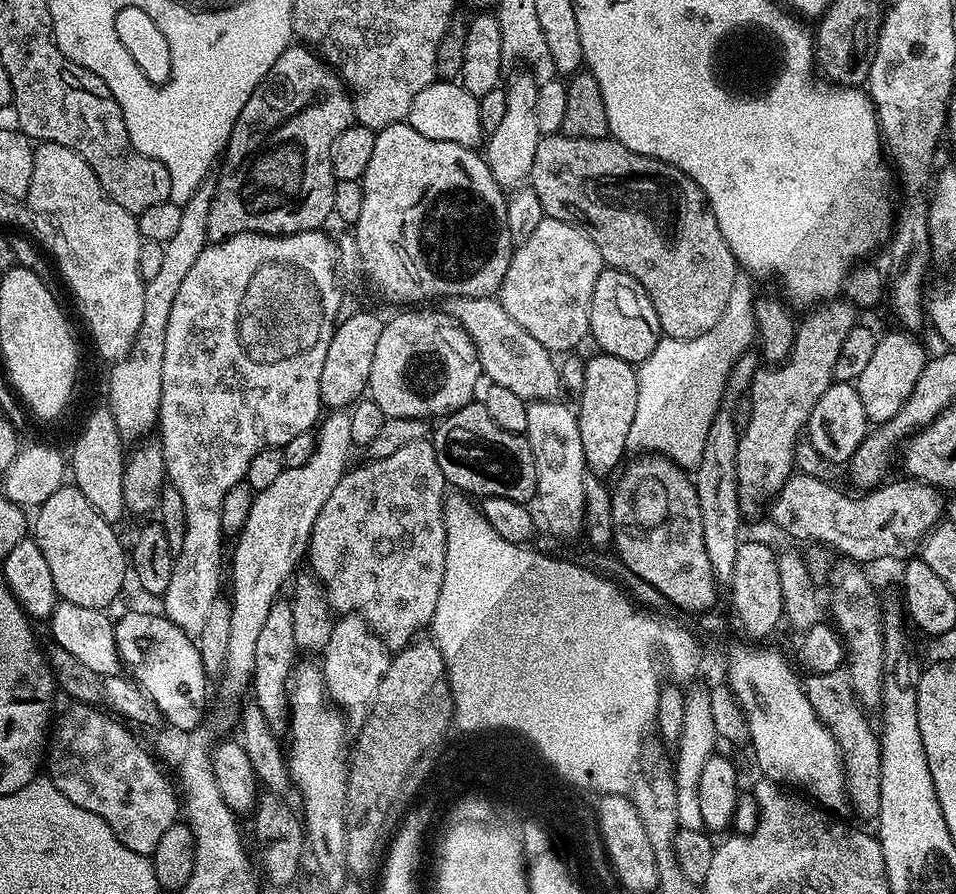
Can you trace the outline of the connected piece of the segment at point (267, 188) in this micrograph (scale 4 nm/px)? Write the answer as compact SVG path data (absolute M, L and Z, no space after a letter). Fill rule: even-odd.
M289 46L280 55L278 62L274 62L274 66L270 66L266 78L256 87L254 94L250 94L246 106L242 106L242 114L238 114L238 118L234 122L232 133L228 139L228 146L222 153L222 163L219 165L219 168L221 167L220 176L215 177L216 189L210 206L210 222L208 223L209 241L224 240L227 236L237 236L243 232L261 232L267 236L289 236L299 232L314 232L323 229L328 216L330 220L333 215L334 186L337 181L330 166L330 146L334 146L334 138L338 138L338 134L342 134L342 130L346 130L353 123L352 97L348 89L345 88L343 80L328 67L327 63L313 49L307 46Z

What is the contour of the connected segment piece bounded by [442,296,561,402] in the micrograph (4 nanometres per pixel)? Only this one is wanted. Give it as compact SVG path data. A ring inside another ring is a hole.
M453 296L443 301L442 308L474 342L480 371L491 383L514 390L514 394L526 402L554 400L561 395L560 376L552 361L555 360L553 353L544 348L538 338L530 338L530 334L526 334L510 314L506 314L499 299L492 296Z

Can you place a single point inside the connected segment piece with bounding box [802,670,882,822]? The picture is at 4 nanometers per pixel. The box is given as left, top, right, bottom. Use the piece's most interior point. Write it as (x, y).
(831, 694)

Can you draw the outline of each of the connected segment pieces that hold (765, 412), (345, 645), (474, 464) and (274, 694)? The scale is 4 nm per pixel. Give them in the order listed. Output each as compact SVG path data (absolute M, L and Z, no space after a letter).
M833 298L820 302L811 309L812 312L804 321L796 324L796 337L788 359L775 366L761 367L754 374L750 397L752 409L748 412L748 425L743 425L738 442L738 458L736 459L736 489L740 499L740 511L745 517L756 516L765 511L766 505L778 494L778 490L793 475L796 463L796 446L801 443L802 433L807 429L810 410L814 410L814 402L834 382L832 367L838 360L838 350L842 350L842 342L846 342L846 334L857 327L857 309L844 298Z
M344 614L333 623L330 642L322 649L324 688L328 698L341 709L349 725L358 730L368 716L369 705L388 669L390 650L379 640L361 616Z
M482 402L464 404L437 424L430 439L438 466L447 469L448 464L457 464L456 484L461 493L472 498L510 498L519 504L531 500L536 492L536 467L527 435L502 430Z
M277 598L266 613L266 622L258 634L258 646L254 646L254 670L250 683L251 699L262 710L262 718L272 733L287 733L290 723L290 709L288 707L288 694L292 670L297 663L298 649L294 638L294 614L291 603L287 599Z

